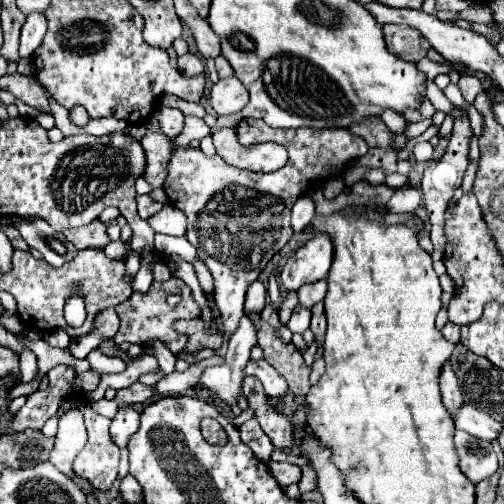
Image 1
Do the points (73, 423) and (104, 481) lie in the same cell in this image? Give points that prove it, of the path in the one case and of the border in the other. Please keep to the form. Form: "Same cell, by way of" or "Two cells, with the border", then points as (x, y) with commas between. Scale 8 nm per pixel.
Two cells, with the border (71, 410), (77, 410), (83, 415), (88, 434), (86, 445), (77, 454), (72, 465), (76, 475)

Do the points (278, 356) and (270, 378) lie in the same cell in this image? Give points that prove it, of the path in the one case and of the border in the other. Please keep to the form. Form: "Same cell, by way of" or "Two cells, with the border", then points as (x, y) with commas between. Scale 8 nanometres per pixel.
Two cells, with the border (264, 359), (279, 374), (283, 375), (283, 378), (287, 381), (289, 393)

